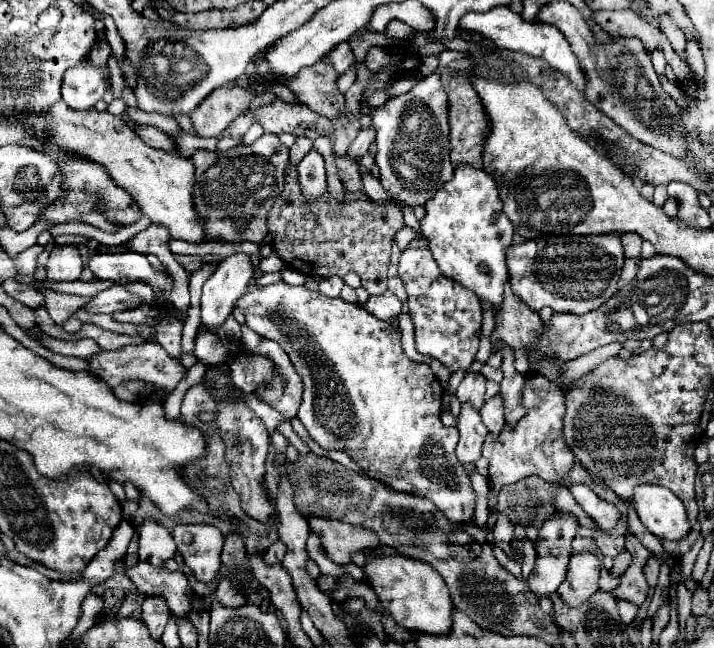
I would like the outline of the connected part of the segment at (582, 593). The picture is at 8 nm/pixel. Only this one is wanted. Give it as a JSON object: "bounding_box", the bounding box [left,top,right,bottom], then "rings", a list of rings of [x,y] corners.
{"bounding_box":[557,552,601,606],"rings":[[[577,552],[573,554],[571,562],[569,562],[569,572],[567,572],[567,578],[565,582],[557,588],[557,594],[561,596],[561,600],[567,604],[567,606],[581,606],[591,594],[595,594],[599,590],[597,586],[597,580],[599,580],[599,570],[601,570],[601,562],[595,554],[591,552]]]}

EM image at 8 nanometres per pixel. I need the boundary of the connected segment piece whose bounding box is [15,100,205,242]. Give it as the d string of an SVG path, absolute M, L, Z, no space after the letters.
M57 100L47 112L23 108L15 110L15 116L27 130L35 134L35 138L49 142L67 154L77 154L85 160L103 164L111 180L135 200L141 212L147 214L153 224L169 228L173 238L203 242L205 232L201 226L201 218L197 218L191 202L195 166L189 158L145 146L141 138L133 134L125 118L97 110L69 110L63 100Z

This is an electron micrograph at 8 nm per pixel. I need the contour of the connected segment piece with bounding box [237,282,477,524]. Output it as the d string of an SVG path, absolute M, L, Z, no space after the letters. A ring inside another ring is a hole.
M285 282L265 288L255 284L249 286L237 302L237 308L243 310L251 330L263 338L279 342L287 352L303 382L303 402L297 418L321 448L349 454L371 478L381 478L399 492L429 498L453 524L473 520L477 494L471 488L463 464L455 456L459 434L455 428L445 428L439 420L443 386L429 364L419 364L405 356L399 326L375 318L359 304L347 304L341 298L325 298L321 292L311 292L305 286L289 286Z

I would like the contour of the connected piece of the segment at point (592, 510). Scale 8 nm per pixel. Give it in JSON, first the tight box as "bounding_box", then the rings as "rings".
{"bounding_box":[569,484,621,530],"rings":[[[571,484],[569,486],[569,492],[573,494],[573,498],[577,500],[577,504],[597,522],[597,526],[601,530],[613,530],[615,524],[621,520],[621,510],[607,502],[607,500],[601,500],[589,486],[585,484]]]}

